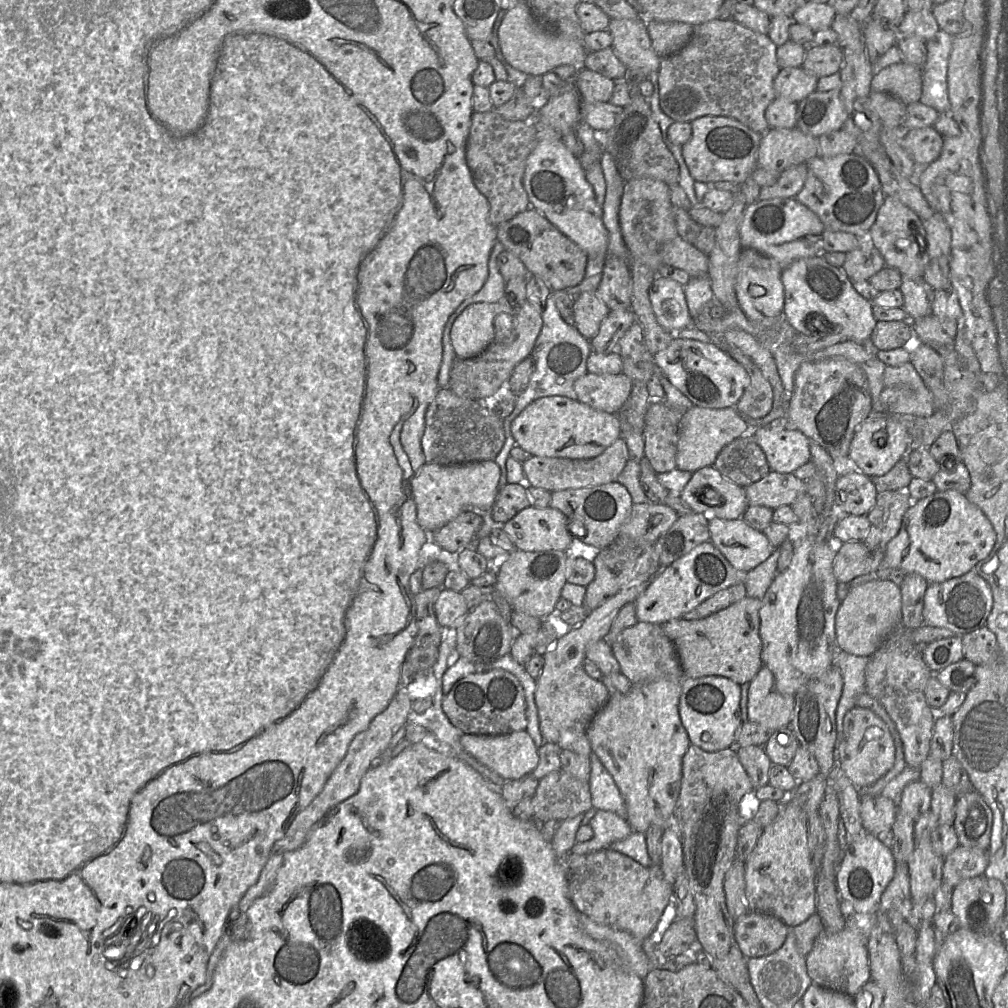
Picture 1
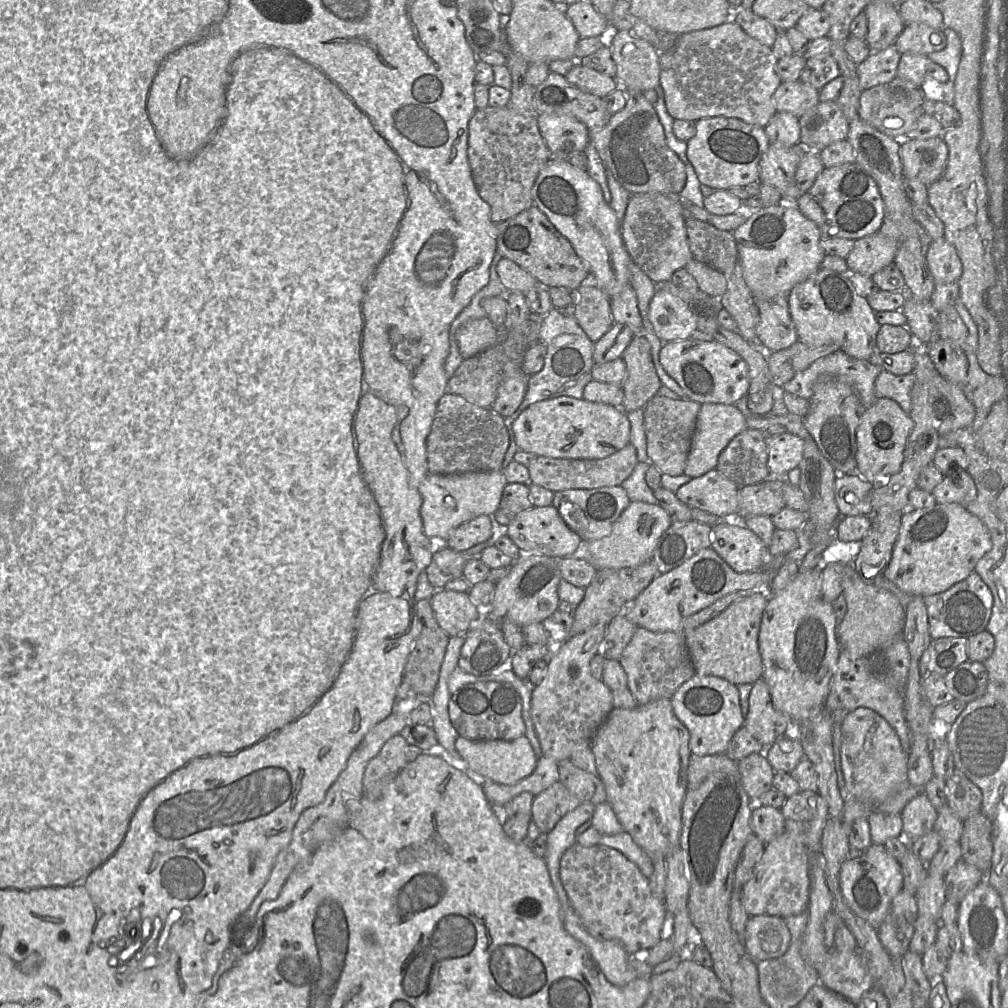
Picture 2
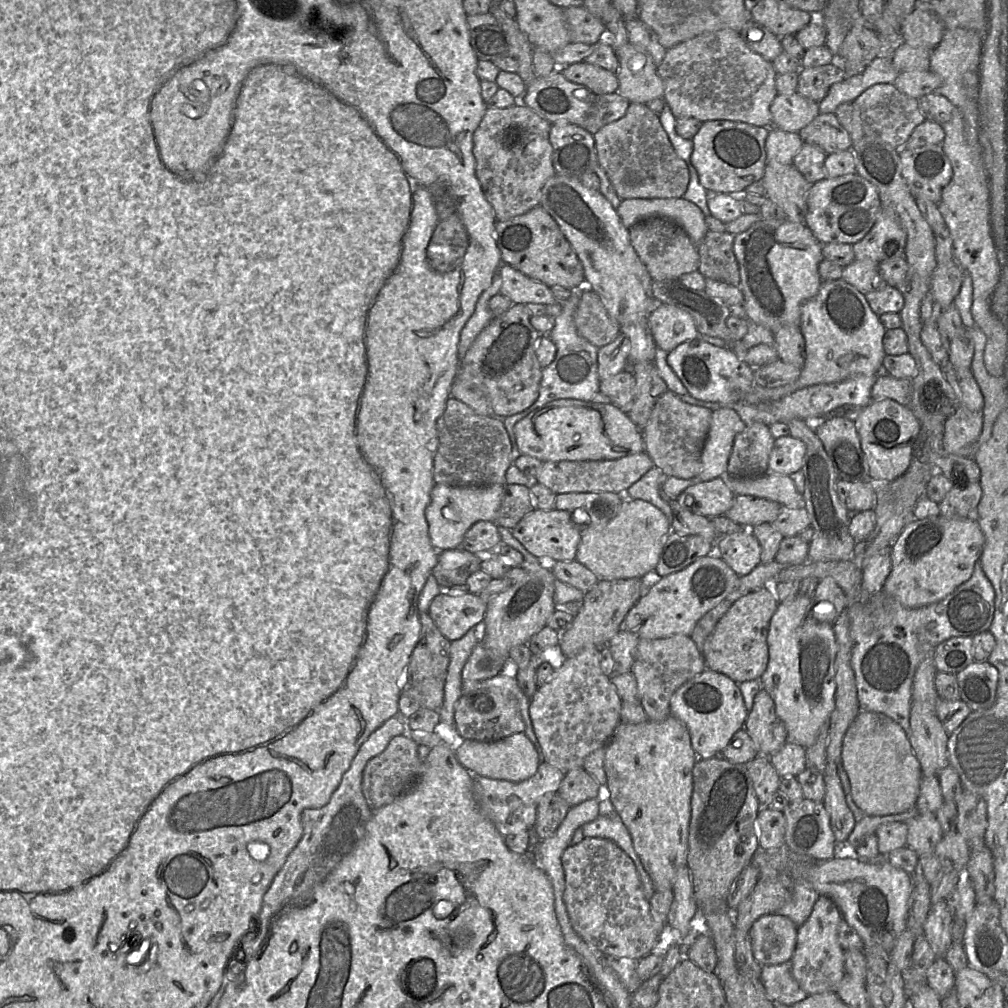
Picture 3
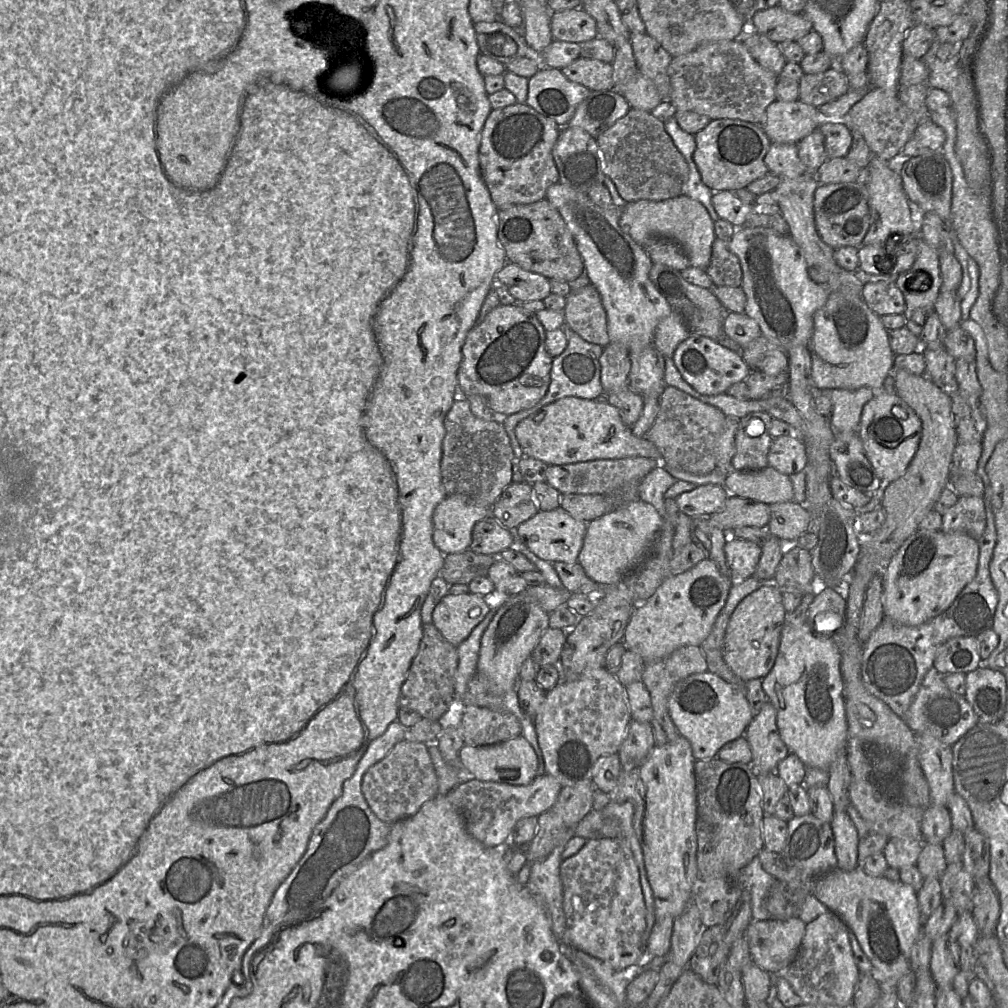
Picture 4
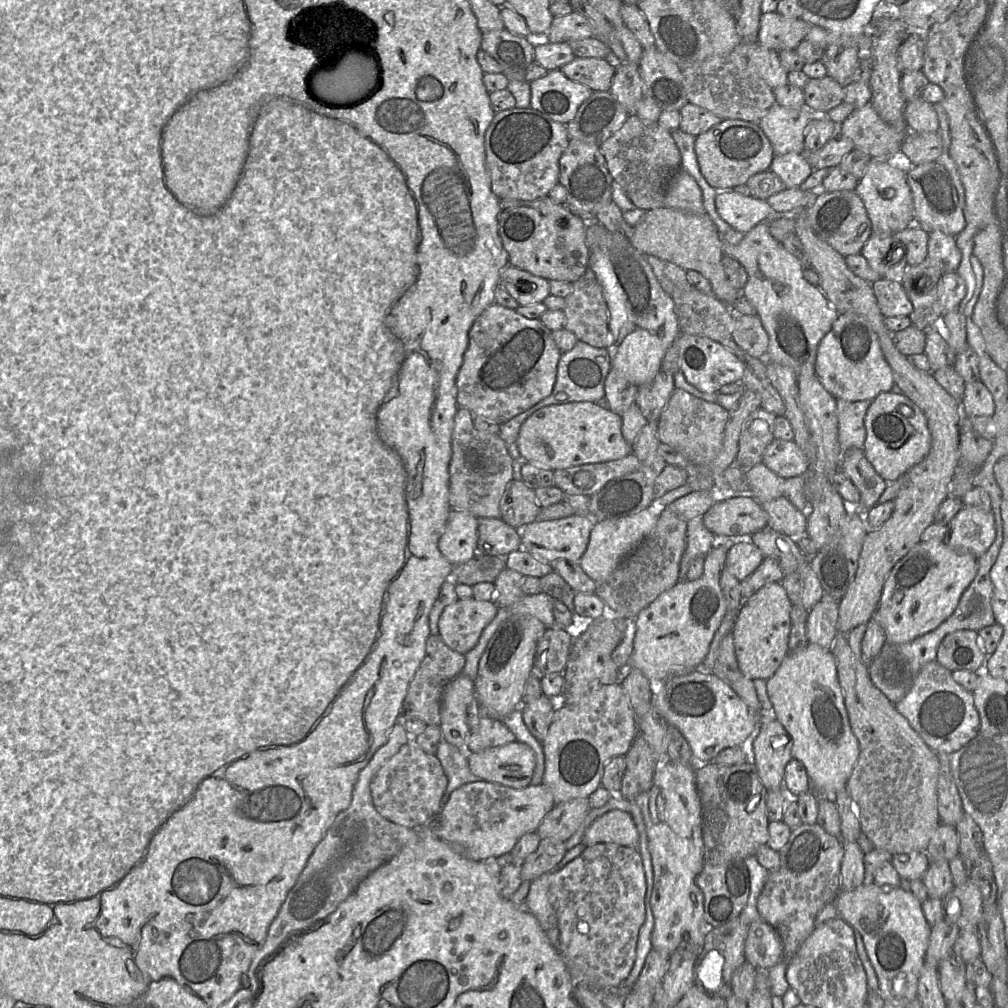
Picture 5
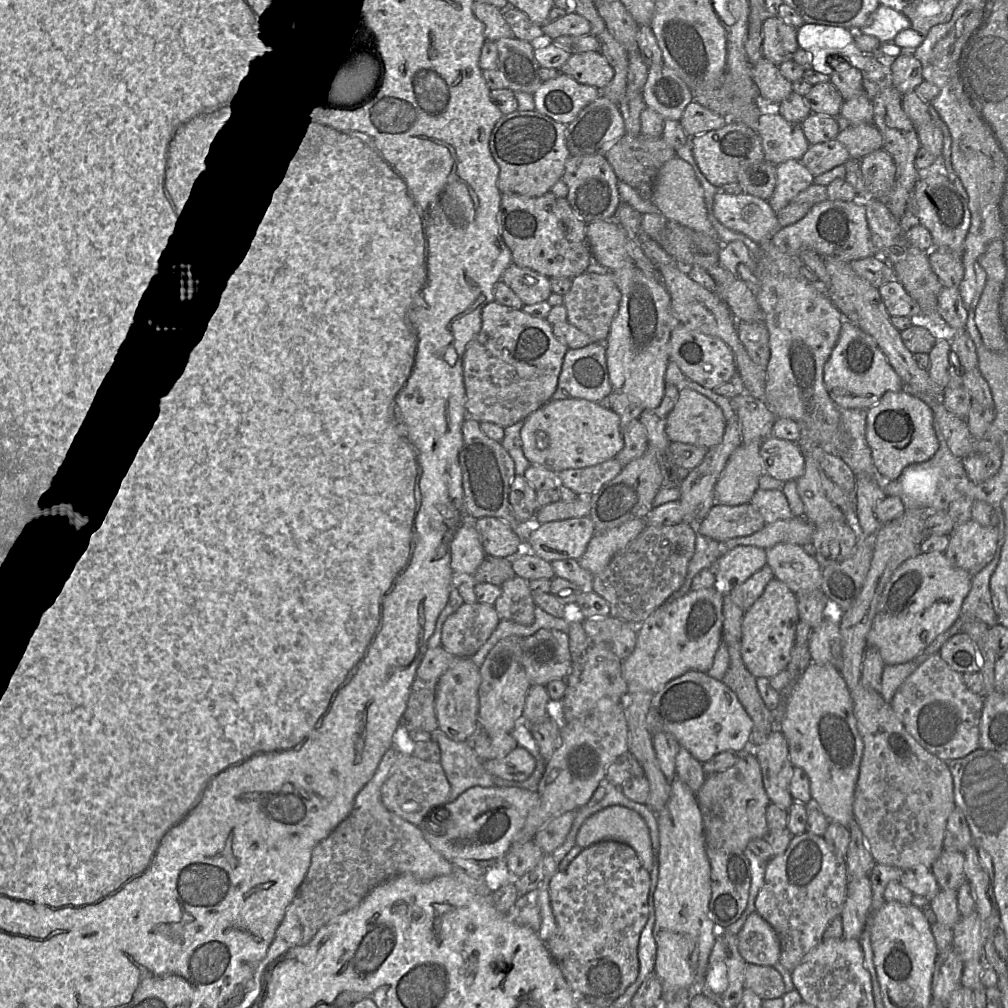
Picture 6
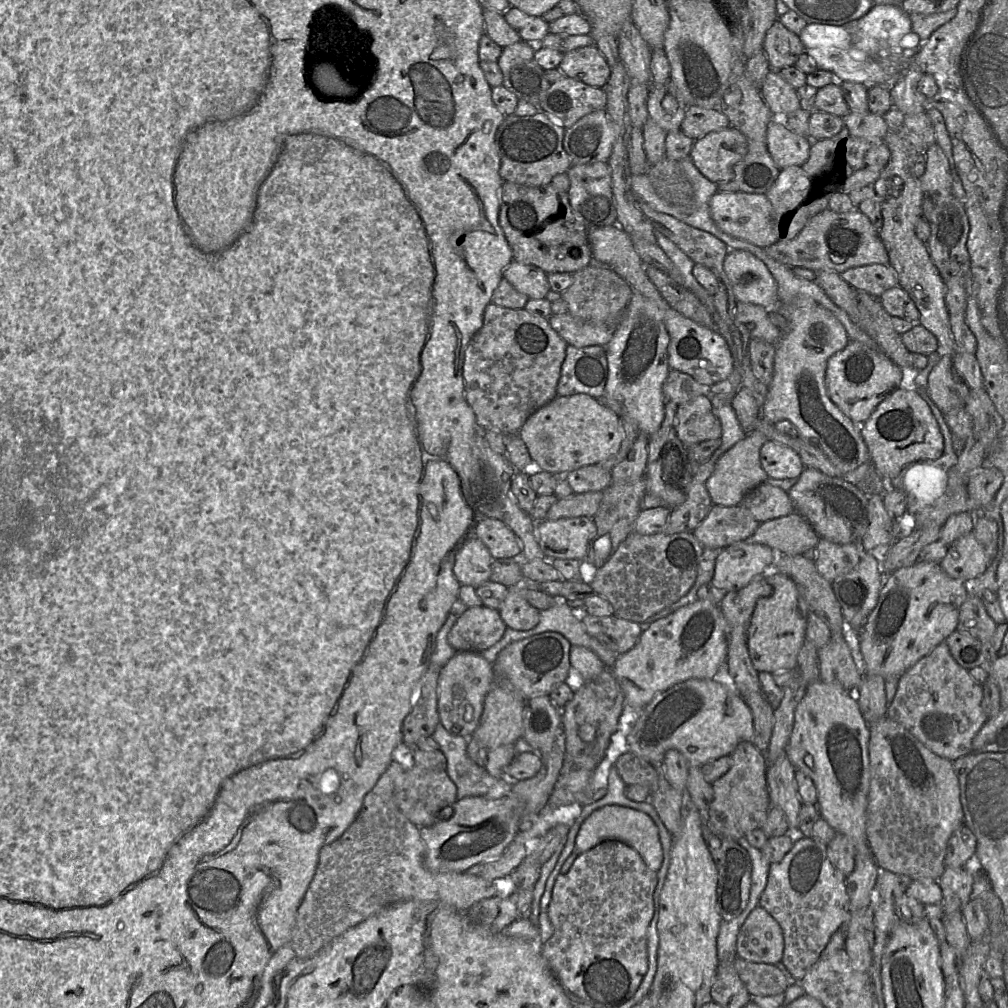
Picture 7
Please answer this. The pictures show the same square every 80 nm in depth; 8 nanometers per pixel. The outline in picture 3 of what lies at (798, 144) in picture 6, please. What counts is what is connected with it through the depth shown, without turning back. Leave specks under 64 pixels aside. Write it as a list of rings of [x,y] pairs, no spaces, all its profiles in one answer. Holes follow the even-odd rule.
[[[797,91],[791,95],[777,94],[770,106],[772,126],[783,131],[799,133],[820,113],[818,107],[819,103],[801,96]]]

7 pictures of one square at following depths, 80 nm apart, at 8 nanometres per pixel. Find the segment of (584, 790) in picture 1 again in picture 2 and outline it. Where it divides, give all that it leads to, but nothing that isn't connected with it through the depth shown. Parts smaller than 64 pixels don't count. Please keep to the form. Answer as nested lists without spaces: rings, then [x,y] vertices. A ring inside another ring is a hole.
[[[558,781],[534,797],[531,817],[540,834],[548,834],[561,818],[581,803]]]

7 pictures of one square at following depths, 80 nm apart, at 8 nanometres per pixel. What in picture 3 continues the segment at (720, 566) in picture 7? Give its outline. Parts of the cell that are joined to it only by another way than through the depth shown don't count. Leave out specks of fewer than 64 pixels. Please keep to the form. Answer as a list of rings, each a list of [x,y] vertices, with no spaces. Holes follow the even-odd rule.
[[[749,529],[719,535],[714,551],[739,577],[748,575],[760,564],[761,547]]]

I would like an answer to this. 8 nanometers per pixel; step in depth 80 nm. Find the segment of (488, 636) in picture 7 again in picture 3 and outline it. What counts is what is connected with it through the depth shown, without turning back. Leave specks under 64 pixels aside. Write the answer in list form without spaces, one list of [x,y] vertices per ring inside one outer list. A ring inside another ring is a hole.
[[[443,590],[431,602],[429,614],[444,637],[450,642],[462,638],[471,628],[483,624],[487,608],[478,594],[466,592],[463,594],[450,594]]]

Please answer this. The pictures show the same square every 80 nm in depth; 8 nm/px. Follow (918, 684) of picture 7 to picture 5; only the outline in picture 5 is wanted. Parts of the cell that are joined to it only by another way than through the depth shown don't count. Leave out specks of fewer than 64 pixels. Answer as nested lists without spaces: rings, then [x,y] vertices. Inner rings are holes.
[[[936,660],[927,663],[907,695],[895,704],[912,729],[938,755],[950,756],[980,733],[980,719],[973,693],[958,684],[952,672]]]

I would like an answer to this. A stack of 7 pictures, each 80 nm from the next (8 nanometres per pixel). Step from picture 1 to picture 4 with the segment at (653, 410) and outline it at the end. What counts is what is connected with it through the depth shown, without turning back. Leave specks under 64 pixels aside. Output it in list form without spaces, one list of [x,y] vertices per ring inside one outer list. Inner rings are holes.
[[[666,386],[655,421],[644,438],[656,446],[661,454],[660,463],[665,468],[679,469],[695,475],[708,474],[716,466],[716,442],[726,417],[718,408],[703,403],[676,387]]]

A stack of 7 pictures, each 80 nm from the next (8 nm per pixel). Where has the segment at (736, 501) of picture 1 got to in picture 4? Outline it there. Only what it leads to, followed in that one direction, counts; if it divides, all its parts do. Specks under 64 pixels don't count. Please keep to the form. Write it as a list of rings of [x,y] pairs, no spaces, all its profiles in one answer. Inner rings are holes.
[[[707,484],[682,493],[675,502],[679,511],[689,517],[708,517],[724,508],[728,495],[724,486]]]

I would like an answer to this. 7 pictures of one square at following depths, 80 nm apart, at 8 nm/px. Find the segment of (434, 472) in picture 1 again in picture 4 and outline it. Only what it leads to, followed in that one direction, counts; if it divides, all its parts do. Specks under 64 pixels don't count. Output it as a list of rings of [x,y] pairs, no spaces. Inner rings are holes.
[[[446,495],[433,512],[433,542],[444,554],[469,549],[475,524],[491,514],[491,507],[478,505],[461,495]]]

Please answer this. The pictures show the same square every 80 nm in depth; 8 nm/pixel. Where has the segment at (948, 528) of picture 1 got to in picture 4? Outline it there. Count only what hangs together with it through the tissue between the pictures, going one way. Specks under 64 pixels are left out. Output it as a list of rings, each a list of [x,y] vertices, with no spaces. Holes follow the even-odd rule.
[[[918,529],[899,548],[880,574],[883,579],[884,616],[906,626],[919,626],[946,611],[977,572],[979,541],[964,533]]]

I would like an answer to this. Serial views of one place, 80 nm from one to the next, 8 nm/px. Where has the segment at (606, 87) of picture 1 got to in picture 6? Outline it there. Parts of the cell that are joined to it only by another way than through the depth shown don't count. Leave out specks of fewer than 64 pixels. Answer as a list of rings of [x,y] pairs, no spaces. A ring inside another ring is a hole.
[[[601,51],[572,53],[559,69],[581,84],[604,89],[612,80],[614,70]]]

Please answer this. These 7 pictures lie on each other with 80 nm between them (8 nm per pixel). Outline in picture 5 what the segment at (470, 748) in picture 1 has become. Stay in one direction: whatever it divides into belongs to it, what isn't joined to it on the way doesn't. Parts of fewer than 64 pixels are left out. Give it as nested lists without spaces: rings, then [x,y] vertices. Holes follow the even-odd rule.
[[[517,740],[480,752],[468,752],[471,772],[480,780],[524,788],[530,785],[535,768],[535,754]]]

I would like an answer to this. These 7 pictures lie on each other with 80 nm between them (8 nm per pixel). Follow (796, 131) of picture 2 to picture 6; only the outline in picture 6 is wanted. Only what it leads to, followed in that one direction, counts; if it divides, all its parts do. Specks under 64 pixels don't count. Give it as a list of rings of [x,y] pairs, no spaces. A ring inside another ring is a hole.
[[[788,160],[776,165],[776,186],[767,200],[775,212],[793,202],[795,197],[811,185],[813,175],[800,160]]]

